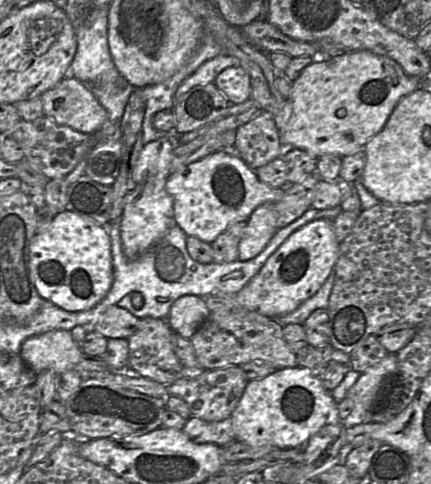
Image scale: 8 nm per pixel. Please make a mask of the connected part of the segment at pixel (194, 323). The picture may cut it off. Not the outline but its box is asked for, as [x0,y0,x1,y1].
[166,294,209,339]

